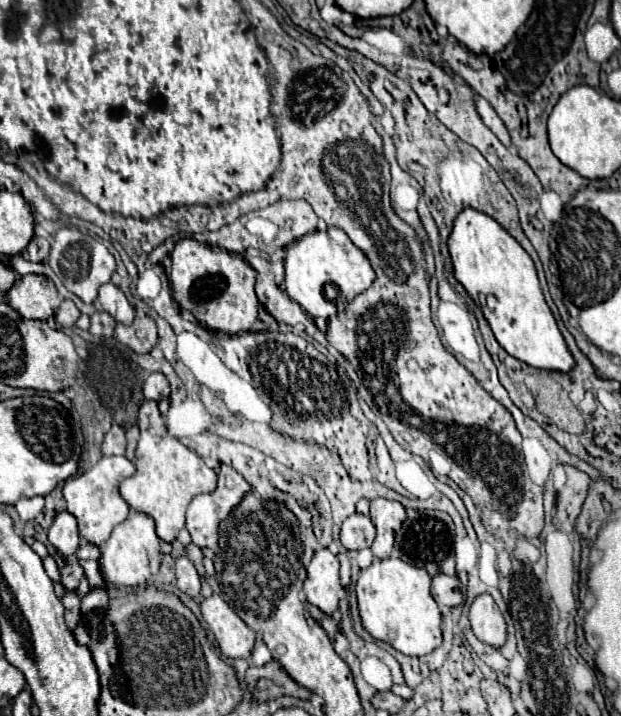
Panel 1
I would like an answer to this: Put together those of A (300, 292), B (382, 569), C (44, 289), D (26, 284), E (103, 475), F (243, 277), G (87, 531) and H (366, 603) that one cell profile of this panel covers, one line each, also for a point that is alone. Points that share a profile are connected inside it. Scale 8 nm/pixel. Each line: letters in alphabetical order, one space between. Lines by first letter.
A
B H
C D
E G
F

